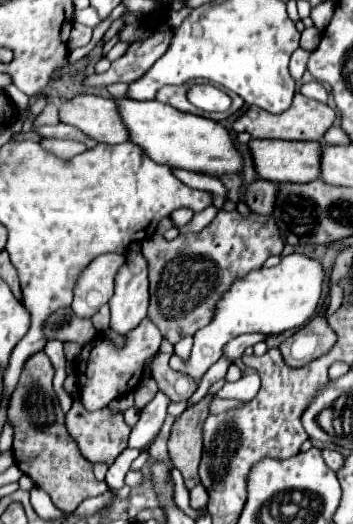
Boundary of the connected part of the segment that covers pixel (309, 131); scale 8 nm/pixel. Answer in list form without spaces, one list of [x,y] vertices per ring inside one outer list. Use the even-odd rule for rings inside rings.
[[[300,93],[294,95],[294,103],[288,111],[280,113],[280,115],[272,115],[272,113],[264,113],[262,109],[256,107],[248,107],[248,111],[244,115],[240,115],[234,125],[232,131],[246,131],[252,135],[252,139],[288,139],[288,141],[318,141],[324,137],[326,129],[334,123],[336,113],[330,105],[326,103],[318,103],[312,101]]]

